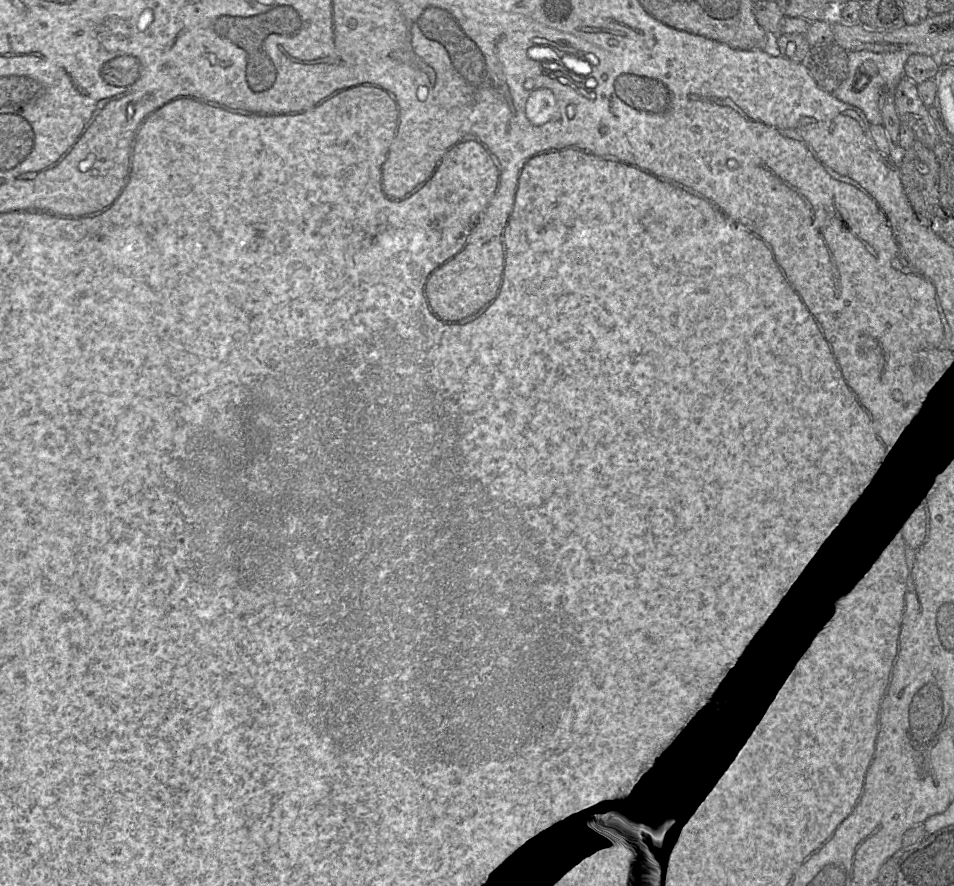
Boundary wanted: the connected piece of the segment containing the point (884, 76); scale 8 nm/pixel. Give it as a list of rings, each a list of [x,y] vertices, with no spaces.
[[[864,50],[848,52],[847,77],[831,95],[844,103],[859,108],[870,124],[882,125],[883,119],[879,109],[879,100],[883,95],[894,97],[897,85],[905,77],[904,66],[910,54],[904,51],[875,53]]]

